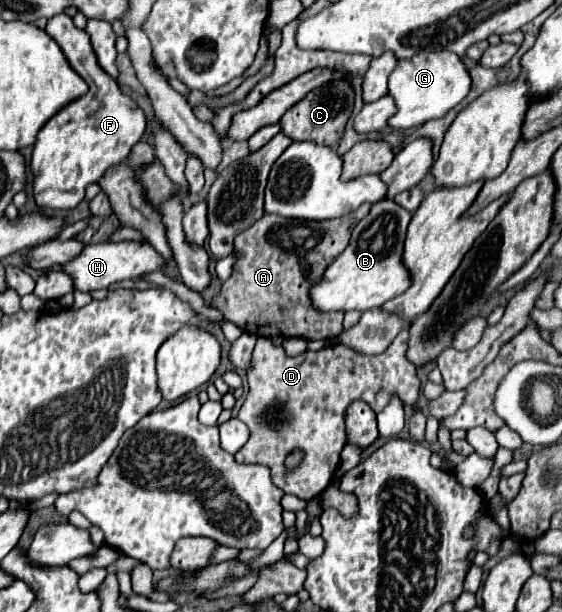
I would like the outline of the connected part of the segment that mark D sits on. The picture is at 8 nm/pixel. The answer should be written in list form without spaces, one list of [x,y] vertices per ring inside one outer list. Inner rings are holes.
[[[403,330],[387,348],[387,352],[379,356],[361,356],[341,344],[331,344],[321,352],[305,350],[297,356],[287,356],[285,350],[281,346],[273,346],[269,338],[257,338],[257,344],[253,350],[253,368],[247,374],[249,394],[237,416],[249,426],[251,438],[249,438],[249,444],[245,444],[245,448],[241,448],[241,452],[235,454],[235,460],[239,464],[267,466],[271,470],[273,484],[281,488],[285,494],[293,494],[301,500],[311,500],[313,496],[321,494],[329,486],[329,482],[333,480],[339,468],[341,450],[345,446],[345,410],[349,408],[351,402],[363,400],[371,406],[373,412],[381,412],[387,406],[393,392],[397,392],[403,404],[415,404],[419,400],[421,382],[415,374],[413,364],[405,356],[407,340],[409,340],[409,330]],[[293,450],[301,450],[303,460],[295,468],[287,468],[285,458]]]

